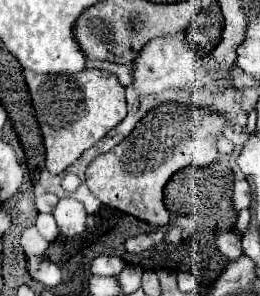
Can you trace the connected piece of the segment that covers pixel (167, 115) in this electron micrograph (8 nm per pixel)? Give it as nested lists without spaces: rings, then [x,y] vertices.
[[[161,102],[141,118],[137,128],[133,128],[121,144],[97,156],[87,166],[87,186],[101,204],[131,214],[147,224],[165,226],[169,212],[163,204],[163,186],[175,172],[189,164],[213,164],[217,160],[217,138],[229,122],[231,118],[217,110],[189,110],[183,102]]]

